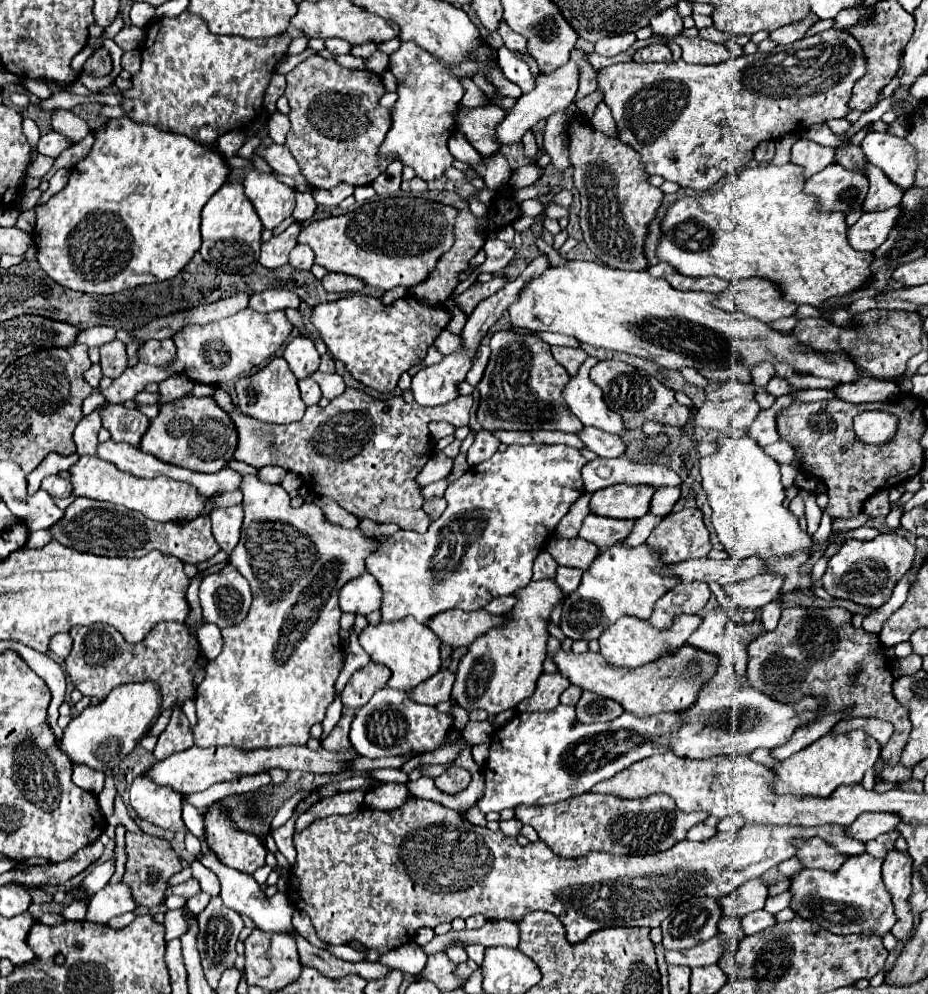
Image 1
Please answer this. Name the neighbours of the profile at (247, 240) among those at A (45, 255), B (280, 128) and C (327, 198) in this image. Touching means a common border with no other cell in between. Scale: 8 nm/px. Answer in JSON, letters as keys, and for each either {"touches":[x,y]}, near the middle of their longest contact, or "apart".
{"A":{"touches":[200,214]},"B":"apart","C":"apart"}

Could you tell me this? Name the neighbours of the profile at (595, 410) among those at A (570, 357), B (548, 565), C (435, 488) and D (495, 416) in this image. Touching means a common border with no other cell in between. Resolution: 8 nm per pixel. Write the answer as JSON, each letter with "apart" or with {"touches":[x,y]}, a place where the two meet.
{"A":{"touches":[579,368]},"B":"apart","C":"apart","D":{"touches":[569,406]}}

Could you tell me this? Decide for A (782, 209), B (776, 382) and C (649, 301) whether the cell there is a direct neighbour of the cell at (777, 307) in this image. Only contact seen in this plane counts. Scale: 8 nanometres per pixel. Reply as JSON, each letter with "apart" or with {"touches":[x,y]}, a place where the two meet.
{"A":{"touches":[771,283]},"B":"apart","C":{"touches":[737,312]}}

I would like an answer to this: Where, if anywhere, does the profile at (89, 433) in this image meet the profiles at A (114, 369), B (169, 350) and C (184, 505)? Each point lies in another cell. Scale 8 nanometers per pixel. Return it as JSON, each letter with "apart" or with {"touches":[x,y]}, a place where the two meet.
{"A":"apart","B":"apart","C":{"touches":[88,454]}}

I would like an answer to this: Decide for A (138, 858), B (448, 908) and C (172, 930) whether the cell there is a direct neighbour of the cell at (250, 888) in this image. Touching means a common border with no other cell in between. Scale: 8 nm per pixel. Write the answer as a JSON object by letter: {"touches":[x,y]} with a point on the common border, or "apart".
{"A":"apart","B":{"touches":[291,899]},"C":"apart"}

